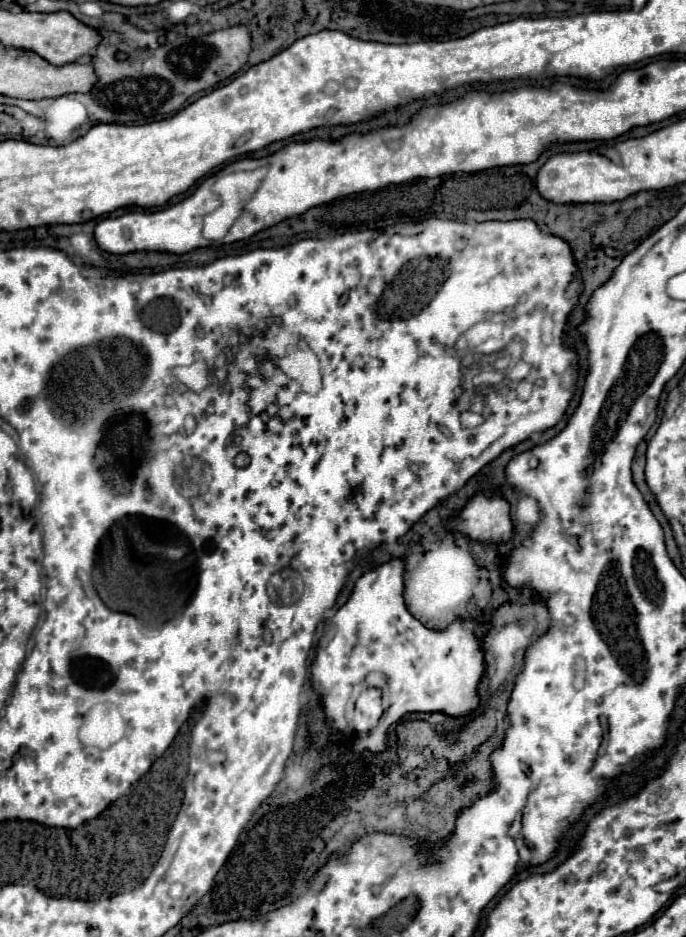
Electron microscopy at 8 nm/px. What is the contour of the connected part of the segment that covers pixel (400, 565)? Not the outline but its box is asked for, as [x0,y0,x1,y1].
[312,560,486,752]

